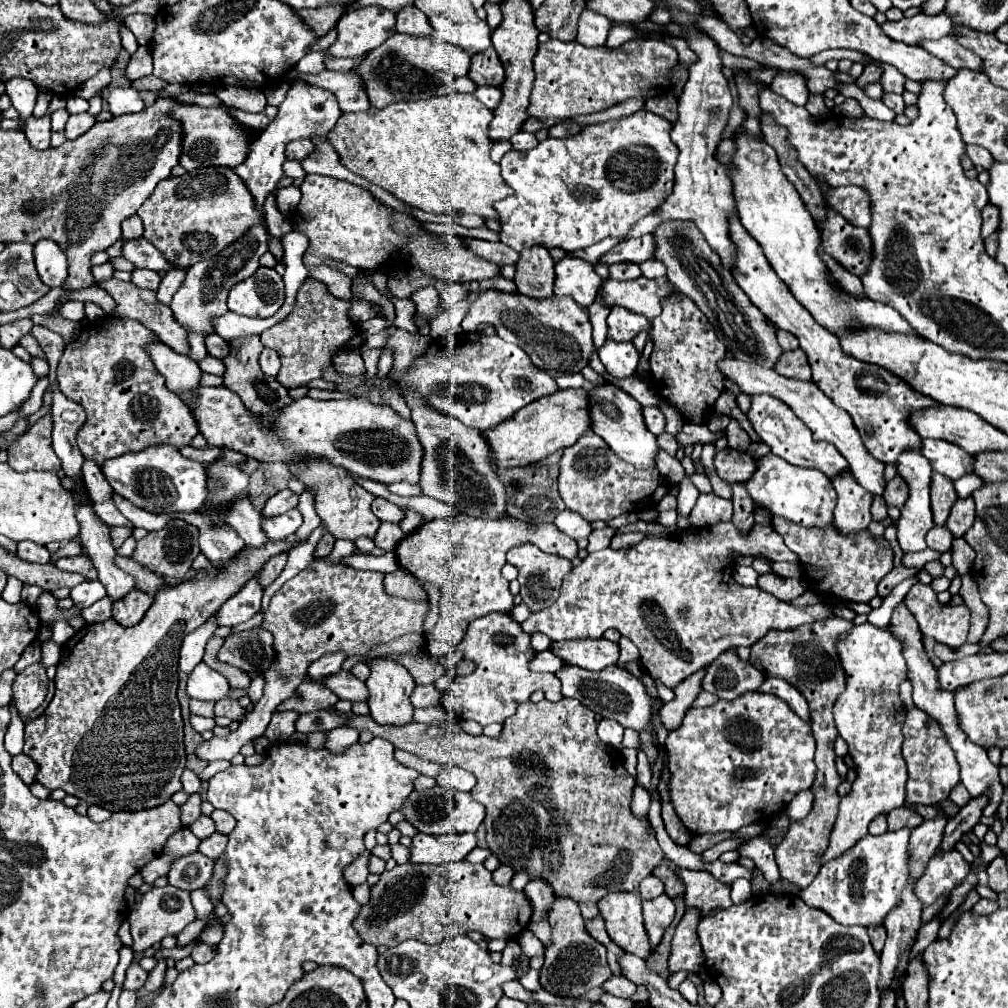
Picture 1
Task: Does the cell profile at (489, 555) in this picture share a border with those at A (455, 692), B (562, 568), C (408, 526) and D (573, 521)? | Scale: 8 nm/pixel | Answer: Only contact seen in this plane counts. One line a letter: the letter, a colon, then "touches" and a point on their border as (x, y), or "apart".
A: touches (477, 619)
B: touches (552, 553)
C: touches (415, 529)
D: touches (563, 532)

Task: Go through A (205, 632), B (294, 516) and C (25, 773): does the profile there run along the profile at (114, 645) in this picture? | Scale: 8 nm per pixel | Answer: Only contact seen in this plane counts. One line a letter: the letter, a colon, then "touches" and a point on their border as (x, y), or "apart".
A: touches (186, 636)
B: touches (281, 540)
C: touches (33, 762)

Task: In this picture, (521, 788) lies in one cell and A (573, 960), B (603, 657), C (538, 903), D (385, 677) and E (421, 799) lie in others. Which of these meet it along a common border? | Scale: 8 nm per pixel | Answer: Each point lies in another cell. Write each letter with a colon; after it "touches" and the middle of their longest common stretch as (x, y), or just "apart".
A: touches (567, 896)
B: apart
C: touches (545, 880)
D: touches (388, 725)
E: touches (480, 803)

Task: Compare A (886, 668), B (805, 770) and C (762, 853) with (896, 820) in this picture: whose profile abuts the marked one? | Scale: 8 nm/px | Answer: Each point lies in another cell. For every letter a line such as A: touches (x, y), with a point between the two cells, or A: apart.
A: touches (894, 808)
B: apart
C: apart

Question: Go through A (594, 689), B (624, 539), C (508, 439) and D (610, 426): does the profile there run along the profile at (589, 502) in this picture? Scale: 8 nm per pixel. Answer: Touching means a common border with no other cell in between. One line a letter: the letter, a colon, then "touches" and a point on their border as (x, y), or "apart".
A: apart
B: apart
C: touches (575, 442)
D: touches (617, 454)

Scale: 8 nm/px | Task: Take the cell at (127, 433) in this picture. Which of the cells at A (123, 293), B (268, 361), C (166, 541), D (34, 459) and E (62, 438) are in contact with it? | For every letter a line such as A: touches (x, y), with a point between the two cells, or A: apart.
A: touches (141, 322)
B: apart
C: apart
D: apart
E: touches (85, 417)

